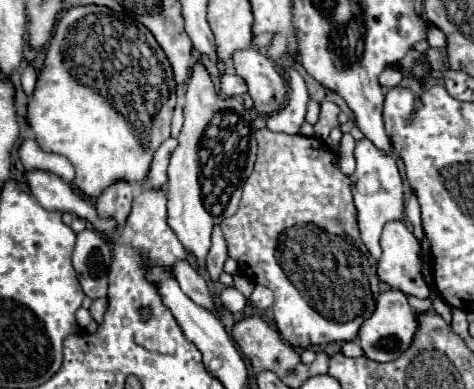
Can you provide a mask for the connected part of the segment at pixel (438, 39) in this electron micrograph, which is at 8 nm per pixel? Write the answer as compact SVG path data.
M427 25L427 43L435 49L441 49L445 47L445 35L435 25Z

